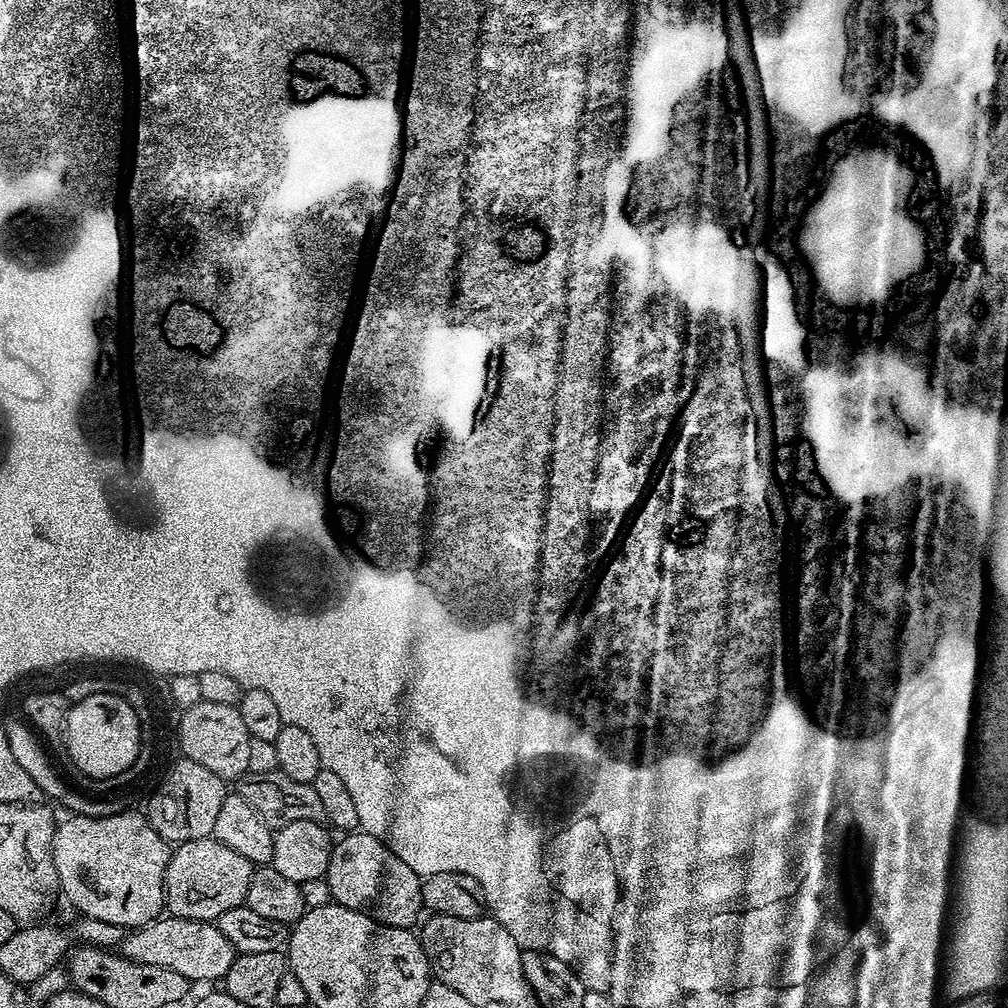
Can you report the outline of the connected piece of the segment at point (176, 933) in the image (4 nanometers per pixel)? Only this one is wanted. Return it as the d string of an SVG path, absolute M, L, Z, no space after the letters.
M170 915L157 918L150 924L143 924L140 928L131 929L118 945L118 951L128 960L142 962L146 966L162 966L162 970L174 970L190 982L223 981L238 955L230 938L226 938L226 934L222 934L222 930L215 923Z

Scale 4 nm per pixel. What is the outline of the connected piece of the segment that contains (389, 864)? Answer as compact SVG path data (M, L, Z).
M357 830L339 839L332 845L326 877L333 901L366 914L377 924L411 929L421 919L420 912L424 908L421 876L410 870L410 866L406 866L406 862L391 852L382 840L370 834Z

